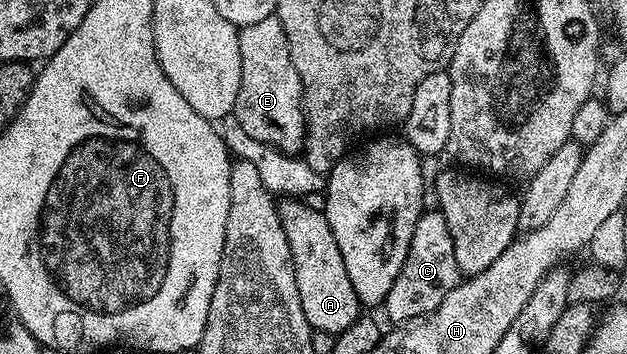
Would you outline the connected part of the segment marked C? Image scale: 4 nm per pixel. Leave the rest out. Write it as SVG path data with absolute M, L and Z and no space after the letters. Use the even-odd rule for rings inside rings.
M438 211L420 213L417 227L413 227L413 239L409 243L405 263L397 279L393 279L393 287L389 287L385 302L388 319L391 323L417 319L441 307L441 299L458 287L460 280L457 254L453 251L453 235L449 235L449 223L445 223L445 215Z

